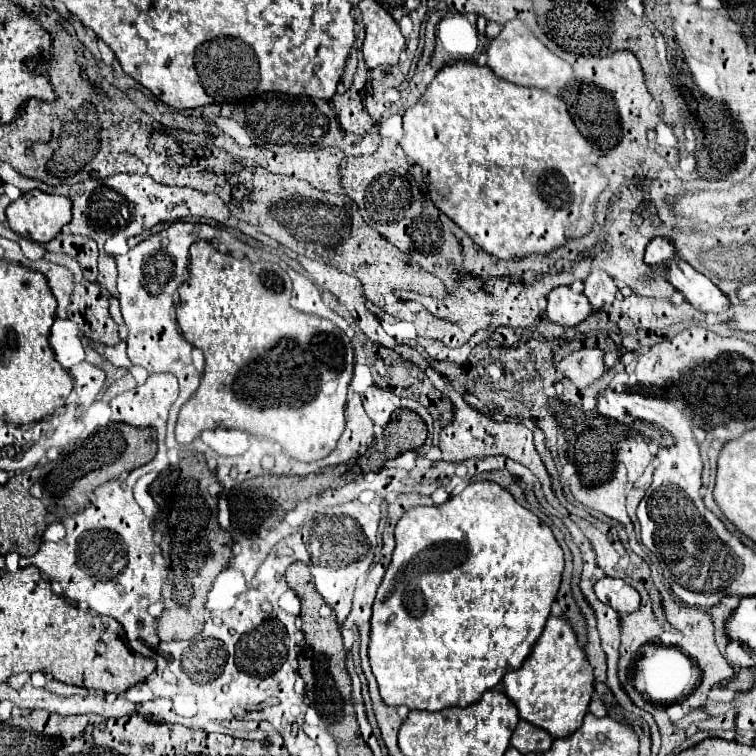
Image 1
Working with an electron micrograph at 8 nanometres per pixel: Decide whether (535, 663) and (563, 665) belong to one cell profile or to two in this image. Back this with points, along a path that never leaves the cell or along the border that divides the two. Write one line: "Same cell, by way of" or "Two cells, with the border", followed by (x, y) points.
Same cell, by way of (547, 669)

